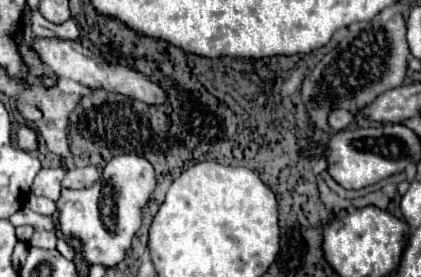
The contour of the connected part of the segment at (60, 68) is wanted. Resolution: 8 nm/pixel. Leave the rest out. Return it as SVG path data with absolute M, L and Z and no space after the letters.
M36 38L34 42L34 50L40 54L42 62L58 76L58 78L70 78L86 88L92 88L92 90L106 90L106 92L116 92L116 94L122 94L124 98L130 98L130 100L138 100L138 102L144 102L144 104L164 104L168 100L168 92L148 80L142 72L138 70L132 70L132 68L126 68L126 66L120 66L120 64L112 64L108 60L104 60L102 56L90 52L88 48L84 48L80 42L68 42L68 40L60 40L60 38Z

